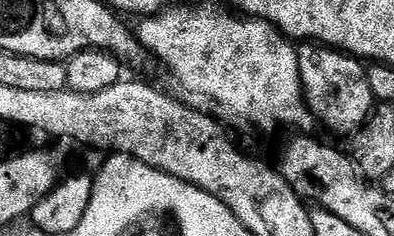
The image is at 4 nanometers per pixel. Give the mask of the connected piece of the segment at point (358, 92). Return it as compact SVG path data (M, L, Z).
M321 44L297 47L302 96L311 119L327 126L334 134L353 136L365 124L376 103L368 88L366 66L353 54L343 54Z

